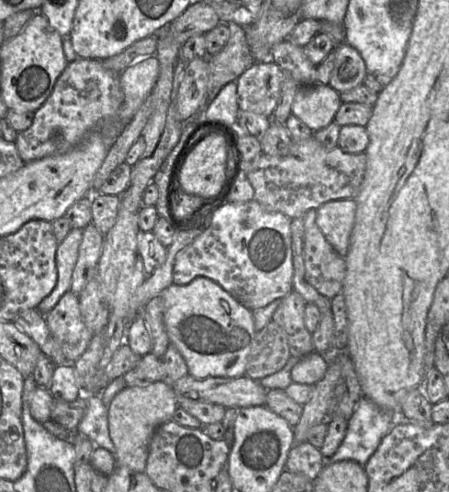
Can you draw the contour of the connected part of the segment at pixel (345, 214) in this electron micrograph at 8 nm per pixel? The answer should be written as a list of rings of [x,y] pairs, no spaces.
[[[354,199],[332,200],[322,204],[316,213],[316,223],[334,250],[345,258],[356,213]]]

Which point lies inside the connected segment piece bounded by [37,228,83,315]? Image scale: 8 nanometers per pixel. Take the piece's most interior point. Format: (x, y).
(67, 252)

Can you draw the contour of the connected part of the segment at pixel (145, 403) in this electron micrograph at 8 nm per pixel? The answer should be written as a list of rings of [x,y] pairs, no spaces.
[[[156,381],[145,386],[126,386],[117,393],[107,408],[109,435],[115,446],[117,466],[145,472],[151,437],[161,424],[172,419],[177,407],[175,392],[167,381]]]

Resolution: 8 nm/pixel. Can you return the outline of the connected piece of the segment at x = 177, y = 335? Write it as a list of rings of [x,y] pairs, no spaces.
[[[198,276],[186,285],[172,283],[161,293],[164,302],[163,319],[168,338],[188,367],[188,373],[197,379],[207,377],[240,377],[245,375],[248,355],[255,337],[252,310],[241,304],[213,280]]]

